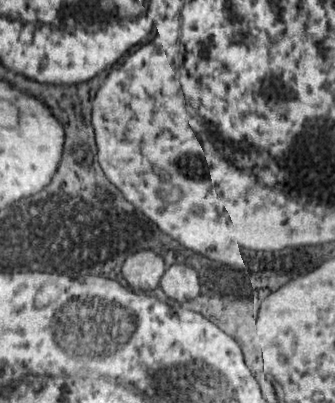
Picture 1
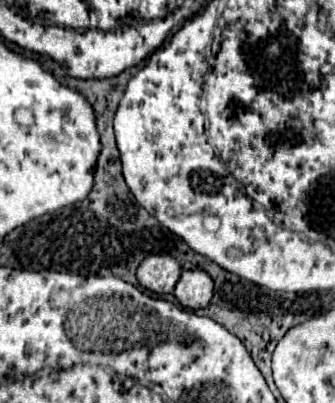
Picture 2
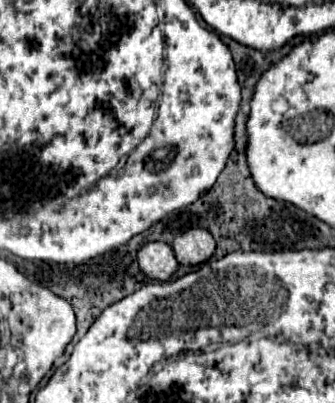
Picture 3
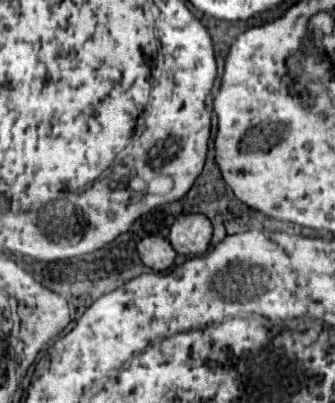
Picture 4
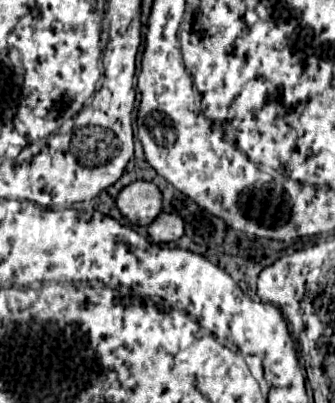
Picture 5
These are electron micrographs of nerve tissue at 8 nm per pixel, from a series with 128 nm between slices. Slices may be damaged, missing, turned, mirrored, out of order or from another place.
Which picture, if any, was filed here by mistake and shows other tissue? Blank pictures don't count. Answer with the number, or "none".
none

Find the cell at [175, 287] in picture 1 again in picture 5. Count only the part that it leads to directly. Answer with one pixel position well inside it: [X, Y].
[166, 228]

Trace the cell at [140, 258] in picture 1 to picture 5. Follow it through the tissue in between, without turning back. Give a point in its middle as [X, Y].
[141, 203]

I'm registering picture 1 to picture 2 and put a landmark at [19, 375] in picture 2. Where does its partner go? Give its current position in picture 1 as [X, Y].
[10, 369]

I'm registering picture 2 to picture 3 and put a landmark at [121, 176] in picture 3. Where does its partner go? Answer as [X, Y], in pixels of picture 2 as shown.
[237, 202]

